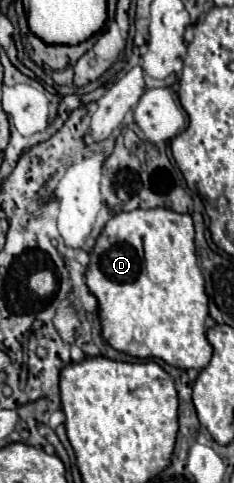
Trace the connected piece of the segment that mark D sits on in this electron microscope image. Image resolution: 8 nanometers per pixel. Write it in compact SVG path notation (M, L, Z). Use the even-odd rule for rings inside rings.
M154 207L154 209L134 209L134 211L122 211L118 215L114 215L102 229L102 233L98 235L92 251L90 251L90 263L86 269L86 285L90 289L90 293L98 299L98 317L100 317L100 325L102 325L102 337L118 351L140 357L140 359L148 359L148 357L156 357L166 361L168 365L180 367L180 369L204 369L210 359L212 359L212 345L206 339L206 327L204 327L204 319L208 315L208 297L204 293L204 277L202 271L196 263L196 247L194 247L194 225L192 225L192 217L190 215L182 215L176 213L172 209L166 207Z

